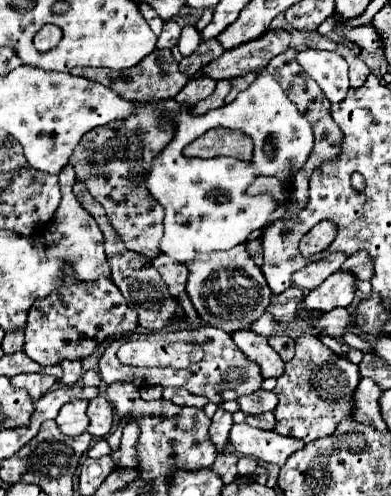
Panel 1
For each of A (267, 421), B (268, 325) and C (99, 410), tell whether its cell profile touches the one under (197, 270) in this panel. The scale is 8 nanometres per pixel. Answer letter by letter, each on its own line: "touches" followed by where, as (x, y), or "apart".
A: apart
B: touches (257, 319)
C: apart

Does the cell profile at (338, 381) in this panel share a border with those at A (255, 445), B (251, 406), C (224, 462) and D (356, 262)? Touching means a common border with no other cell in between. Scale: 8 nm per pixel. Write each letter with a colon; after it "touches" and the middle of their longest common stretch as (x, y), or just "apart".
A: touches (289, 435)
B: touches (276, 398)
C: apart
D: apart

